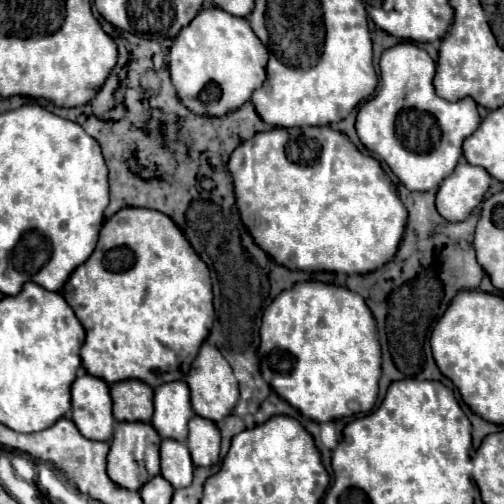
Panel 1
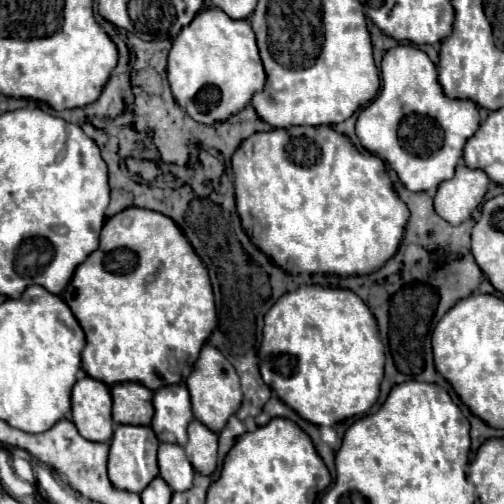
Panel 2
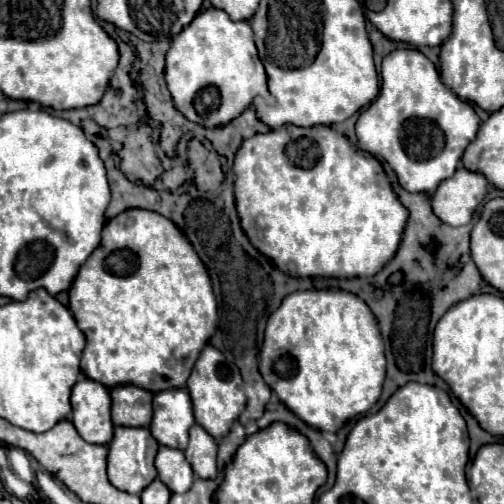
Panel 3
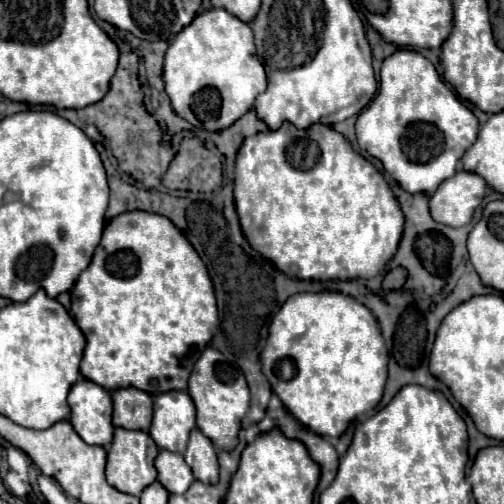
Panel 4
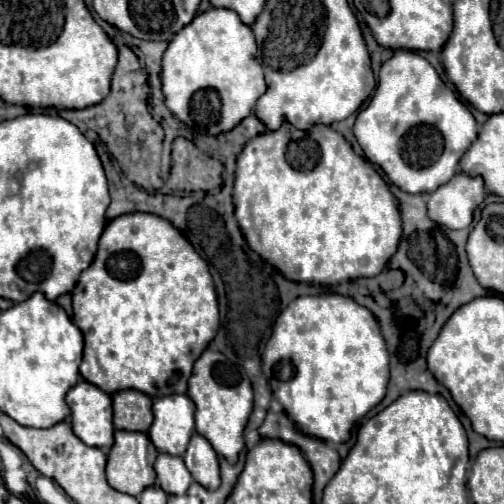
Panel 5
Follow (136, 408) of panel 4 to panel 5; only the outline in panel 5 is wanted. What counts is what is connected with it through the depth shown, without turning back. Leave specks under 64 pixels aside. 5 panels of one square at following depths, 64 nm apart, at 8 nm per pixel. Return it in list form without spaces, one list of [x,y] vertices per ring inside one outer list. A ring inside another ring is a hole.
[[[122,390],[112,396],[116,430],[148,432],[152,424],[152,400],[138,390]]]

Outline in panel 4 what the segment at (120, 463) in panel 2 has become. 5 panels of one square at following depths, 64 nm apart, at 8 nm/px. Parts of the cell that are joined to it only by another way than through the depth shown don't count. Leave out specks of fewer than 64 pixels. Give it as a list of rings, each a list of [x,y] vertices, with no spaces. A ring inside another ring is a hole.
[[[116,428],[106,464],[108,484],[132,496],[140,496],[140,492],[156,480],[156,470],[140,464],[138,444],[148,444],[152,448],[152,440],[146,432]]]

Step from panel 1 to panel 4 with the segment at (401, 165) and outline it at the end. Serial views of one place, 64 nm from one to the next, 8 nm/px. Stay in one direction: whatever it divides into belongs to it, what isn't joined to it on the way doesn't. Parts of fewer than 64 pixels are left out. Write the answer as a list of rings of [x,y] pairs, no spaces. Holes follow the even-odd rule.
[[[396,50],[382,62],[380,70],[380,88],[374,100],[358,114],[356,120],[356,138],[364,152],[380,160],[386,172],[400,184],[402,190],[416,194],[426,192],[432,196],[436,188],[456,174],[458,160],[462,154],[476,142],[478,120],[476,116],[460,102],[460,98],[442,82],[436,68],[416,50]]]

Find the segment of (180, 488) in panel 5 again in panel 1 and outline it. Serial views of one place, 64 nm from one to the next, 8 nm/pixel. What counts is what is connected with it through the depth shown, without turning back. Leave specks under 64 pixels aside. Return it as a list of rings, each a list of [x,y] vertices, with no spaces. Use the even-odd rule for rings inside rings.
[[[162,440],[160,468],[160,474],[172,484],[172,488],[186,488],[188,484],[192,484],[194,464],[184,442]]]

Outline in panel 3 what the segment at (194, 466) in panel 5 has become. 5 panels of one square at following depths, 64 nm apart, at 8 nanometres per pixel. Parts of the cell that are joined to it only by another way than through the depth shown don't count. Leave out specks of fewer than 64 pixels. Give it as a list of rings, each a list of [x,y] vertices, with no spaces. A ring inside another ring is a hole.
[[[198,424],[190,428],[190,444],[184,450],[188,464],[192,464],[192,470],[198,478],[216,478],[216,440]]]

